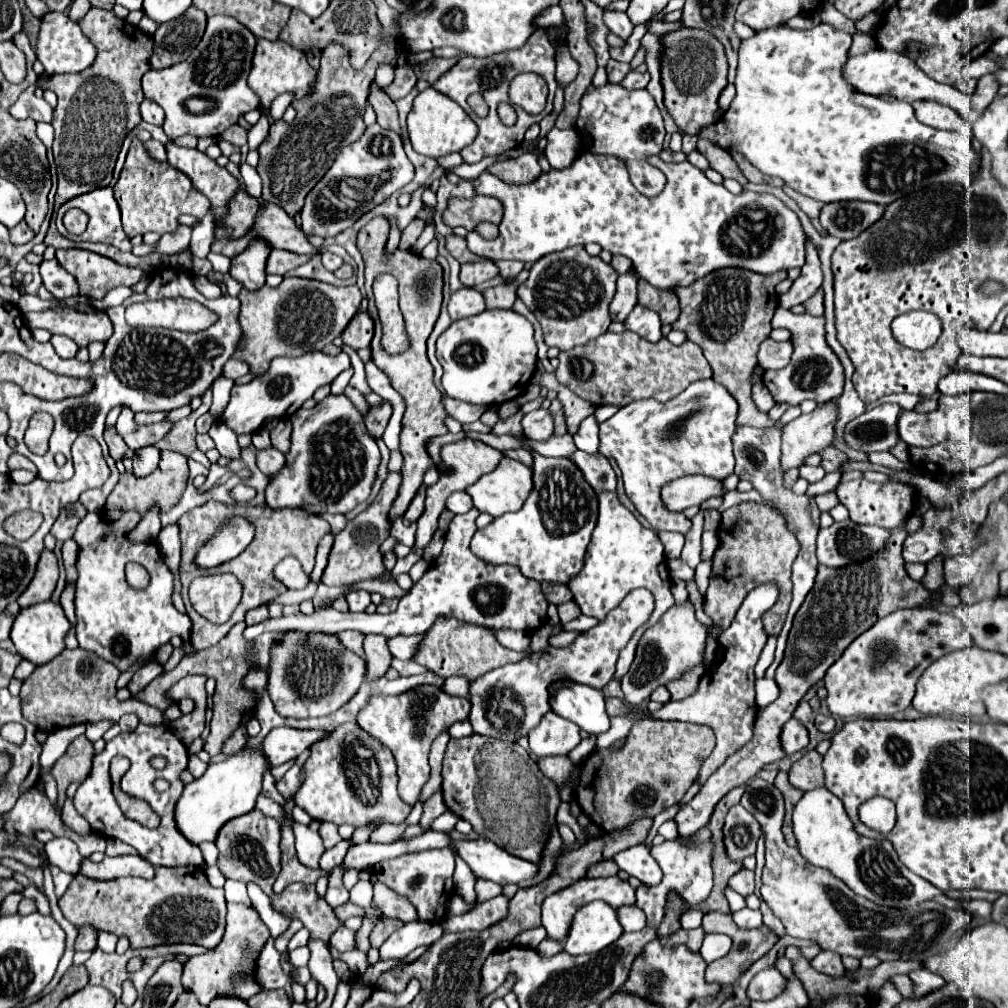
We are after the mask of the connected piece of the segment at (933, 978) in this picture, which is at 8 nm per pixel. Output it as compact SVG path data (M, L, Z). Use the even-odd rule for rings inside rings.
M914 970L908 974L910 980L914 982L914 988L912 988L912 998L922 998L938 988L944 986L944 980L934 974L934 972L928 972L928 970Z

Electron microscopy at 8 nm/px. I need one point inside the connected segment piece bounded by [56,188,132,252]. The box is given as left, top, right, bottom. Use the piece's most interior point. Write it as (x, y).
(104, 227)

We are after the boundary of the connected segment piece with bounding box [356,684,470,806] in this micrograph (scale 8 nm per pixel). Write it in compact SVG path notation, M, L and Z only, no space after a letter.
M424 684L420 688L402 692L400 696L372 696L368 704L356 714L356 722L360 728L364 728L372 738L376 738L382 746L386 746L392 752L398 766L398 794L404 802L414 806L422 786L430 778L428 754L432 742L454 722L466 720L468 712L468 698L456 698L446 694L438 686Z

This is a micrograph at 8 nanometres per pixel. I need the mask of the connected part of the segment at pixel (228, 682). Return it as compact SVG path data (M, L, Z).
M244 622L236 624L228 636L224 640L220 640L220 644L208 648L208 650L200 650L192 656L186 656L180 660L180 664L168 672L168 674L160 674L146 690L138 692L134 698L150 704L150 706L156 706L160 710L164 710L164 704L172 704L170 700L166 700L166 688L170 688L172 684L176 684L180 678L184 678L186 674L204 674L204 676L210 676L210 678L216 678L216 694L214 694L213 716L210 722L210 736L208 740L205 740L204 750L208 754L220 754L222 750L222 744L224 740L234 732L234 728L238 726L236 722L240 720L240 712L244 712L244 708L252 708L252 692L246 692L242 688L242 678L244 674L250 670L250 666L244 664L244 650L252 644L250 640L244 640L242 638L242 632L244 632Z

